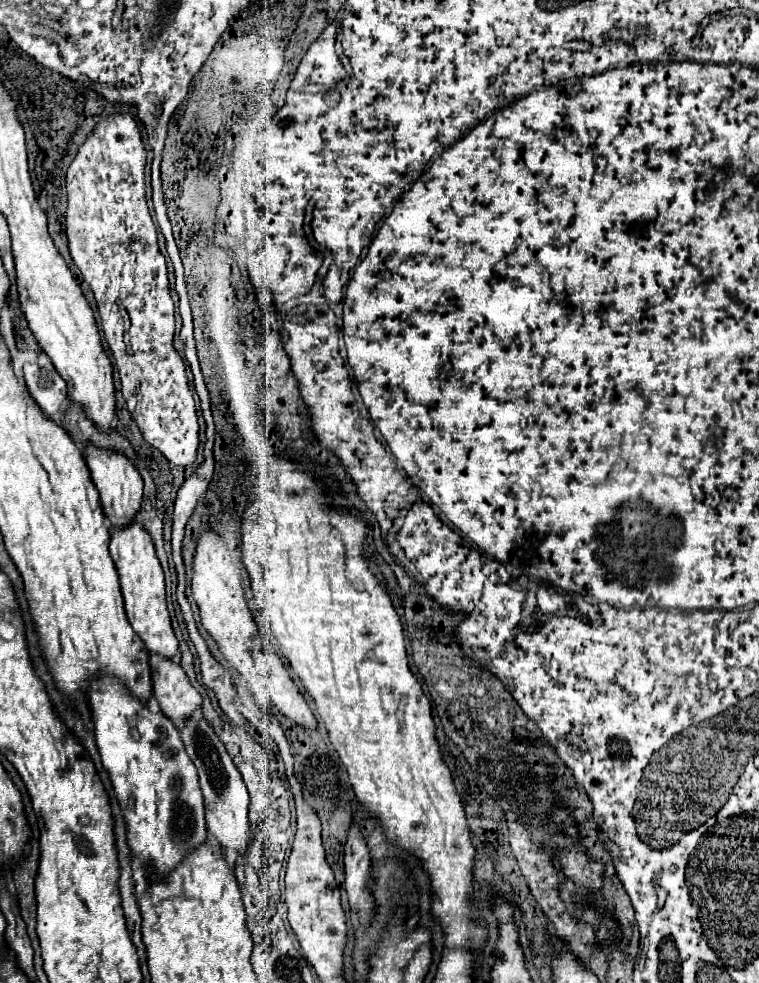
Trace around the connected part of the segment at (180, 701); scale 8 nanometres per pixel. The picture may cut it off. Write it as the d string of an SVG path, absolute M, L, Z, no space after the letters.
M150 654L148 662L152 670L152 692L162 712L174 722L184 722L202 706L202 696L176 660Z

